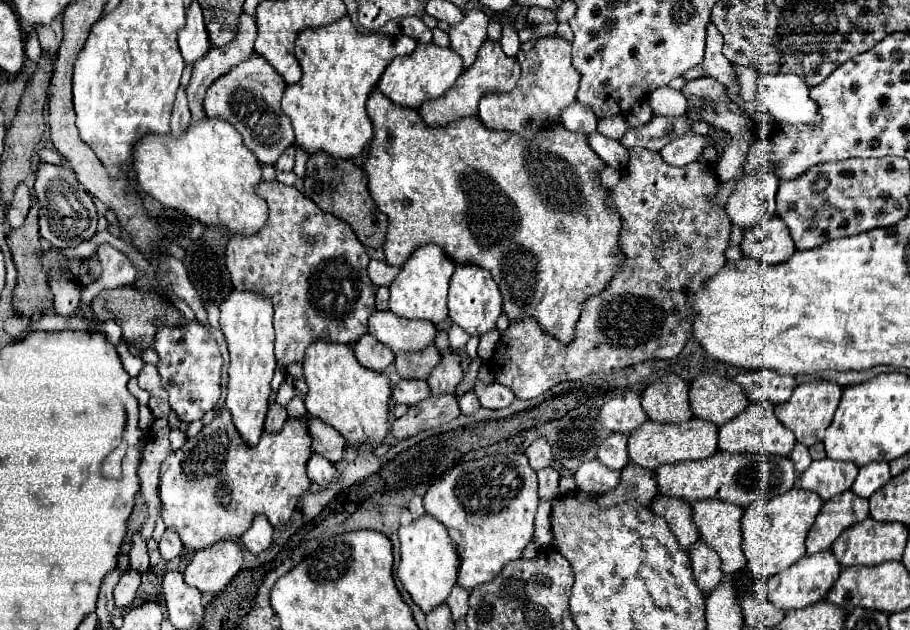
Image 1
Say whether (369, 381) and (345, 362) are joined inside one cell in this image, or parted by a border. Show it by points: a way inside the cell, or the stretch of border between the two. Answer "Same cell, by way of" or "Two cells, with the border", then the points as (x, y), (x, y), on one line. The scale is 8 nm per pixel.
Same cell, by way of (357, 371)

